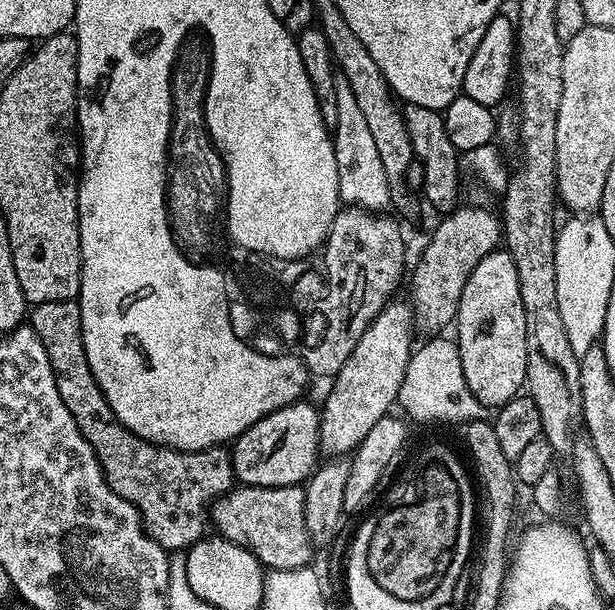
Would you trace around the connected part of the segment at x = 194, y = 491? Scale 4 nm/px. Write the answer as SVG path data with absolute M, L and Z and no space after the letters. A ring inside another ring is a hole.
M75 299L34 304L29 311L29 326L35 330L37 337L41 337L41 345L45 345L45 353L49 353L49 365L57 381L57 393L61 393L61 401L65 401L65 409L73 413L73 421L77 421L77 429L81 429L85 441L89 441L101 465L103 476L113 489L113 493L117 493L136 507L139 511L139 520L143 522L148 537L157 541L157 545L161 545L164 551L186 552L187 548L203 538L208 530L211 504L236 486L237 480L230 450L223 445L200 451L178 451L172 447L159 447L155 443L137 437L128 427L121 425L105 393L93 377L89 357L85 357L85 345L81 333L81 309Z

